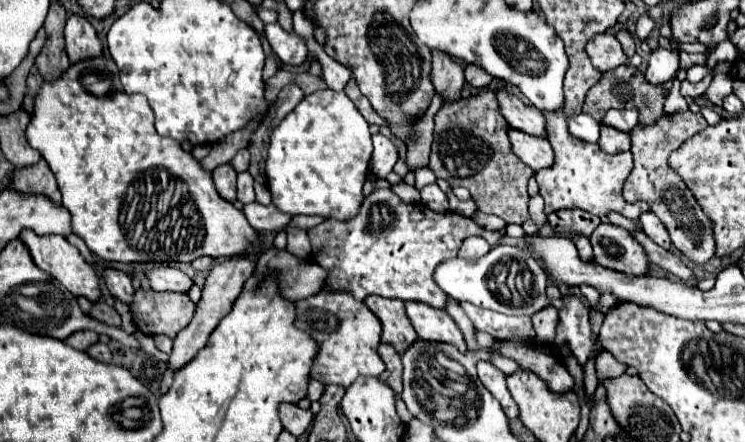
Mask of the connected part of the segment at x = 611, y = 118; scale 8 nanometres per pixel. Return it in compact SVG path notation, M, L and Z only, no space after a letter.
M610 109L610 111L606 113L606 117L604 117L604 123L628 133L630 129L634 129L634 127L640 123L640 119L638 119L638 109L624 109L624 111L620 111L620 109Z

